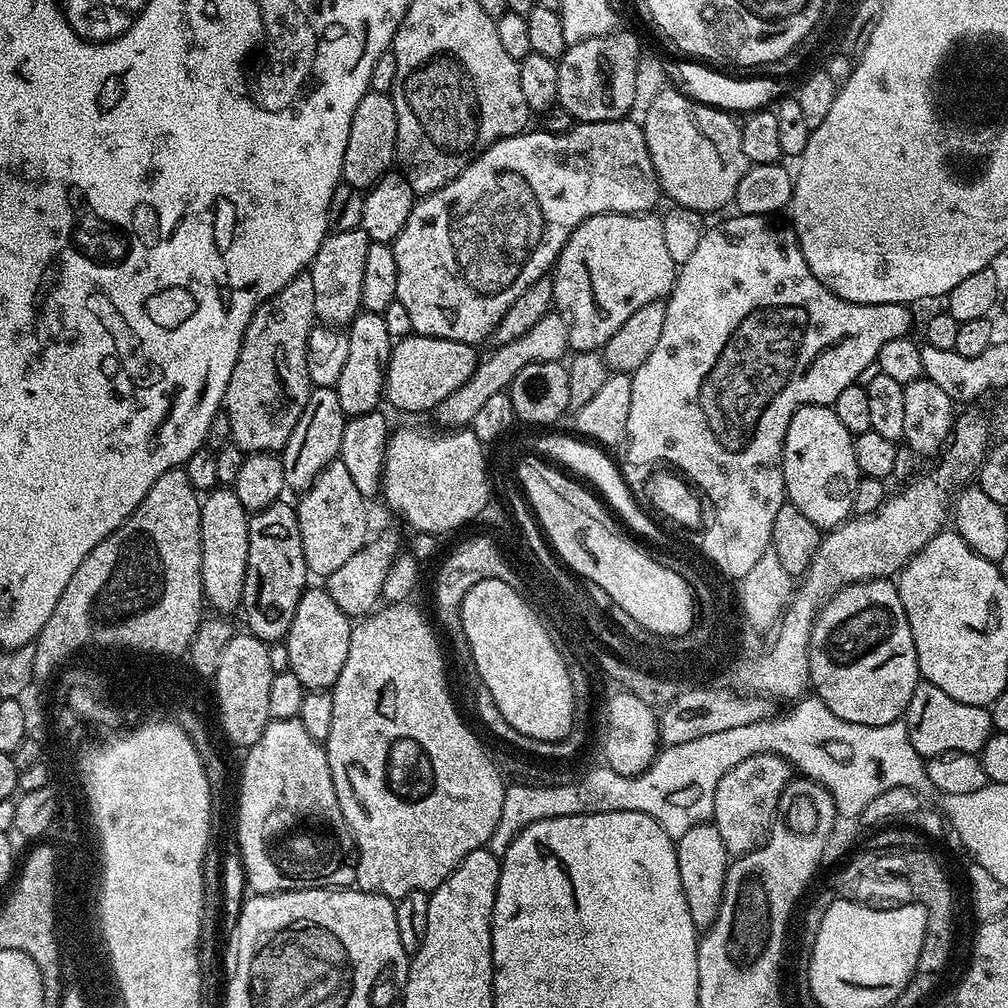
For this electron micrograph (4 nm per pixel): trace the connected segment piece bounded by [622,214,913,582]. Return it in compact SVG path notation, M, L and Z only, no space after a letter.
M732 214L729 220L724 220L721 224L705 227L702 234L702 242L698 242L694 254L690 254L690 258L686 258L686 262L679 265L676 282L672 286L671 292L666 297L664 309L666 310L666 323L662 325L662 334L658 337L658 343L654 346L654 350L650 353L650 358L646 358L646 362L642 362L642 366L638 366L638 370L631 373L632 385L630 386L630 418L626 418L626 434L624 435L624 443L622 451L624 456L632 464L656 464L659 460L665 460L665 465L671 466L677 473L683 474L699 491L702 496L712 496L712 500L716 500L716 512L720 512L720 524L724 524L724 536L728 536L728 548L724 548L724 552L728 552L728 556L724 556L724 560L728 560L728 578L739 582L742 577L747 574L751 568L757 564L758 558L762 558L762 554L766 554L772 547L772 527L774 526L774 517L778 515L778 510L782 510L782 506L786 503L786 493L784 491L784 439L786 438L786 430L790 426L790 418L794 418L794 414L803 404L823 404L831 406L834 398L838 398L838 394L842 394L842 390L846 390L846 386L857 383L869 371L868 367L875 365L880 359L880 351L882 346L886 346L886 342L894 342L894 338L902 338L911 333L912 328L912 311L913 309L907 304L855 304L854 302L846 302L842 298L838 298L836 294L830 291L826 286L822 286L822 282L818 282L818 278L814 278L814 274L810 274L810 266L806 266L806 258L802 258L802 250L800 244L796 241L796 229L787 223L779 224L778 219L771 215L766 216L743 216Z

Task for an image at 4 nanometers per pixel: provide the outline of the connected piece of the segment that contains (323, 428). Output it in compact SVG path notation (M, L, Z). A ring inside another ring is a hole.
M313 387L302 410L302 418L298 418L298 426L294 426L294 434L290 434L288 445L282 453L284 482L291 491L293 488L296 494L303 493L314 482L314 478L318 478L320 471L339 457L345 423L342 402L338 402L335 387Z

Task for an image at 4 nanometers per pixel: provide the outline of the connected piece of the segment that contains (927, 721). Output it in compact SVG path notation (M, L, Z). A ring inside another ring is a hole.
M927 682L916 685L908 703L908 711L902 719L908 728L910 742L921 758L943 757L953 753L978 754L994 731L992 714L988 708L957 702L955 698L950 698L950 694Z

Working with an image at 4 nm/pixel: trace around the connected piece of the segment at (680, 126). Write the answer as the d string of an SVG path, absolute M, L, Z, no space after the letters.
M672 86L666 88L665 92L658 93L649 102L648 109L644 112L644 120L642 119L646 146L650 150L650 162L654 162L663 195L667 199L669 196L673 205L705 214L729 207L735 198L735 191L738 190L739 180L750 167L746 154L742 154L742 138L737 117L720 108L700 104Z

